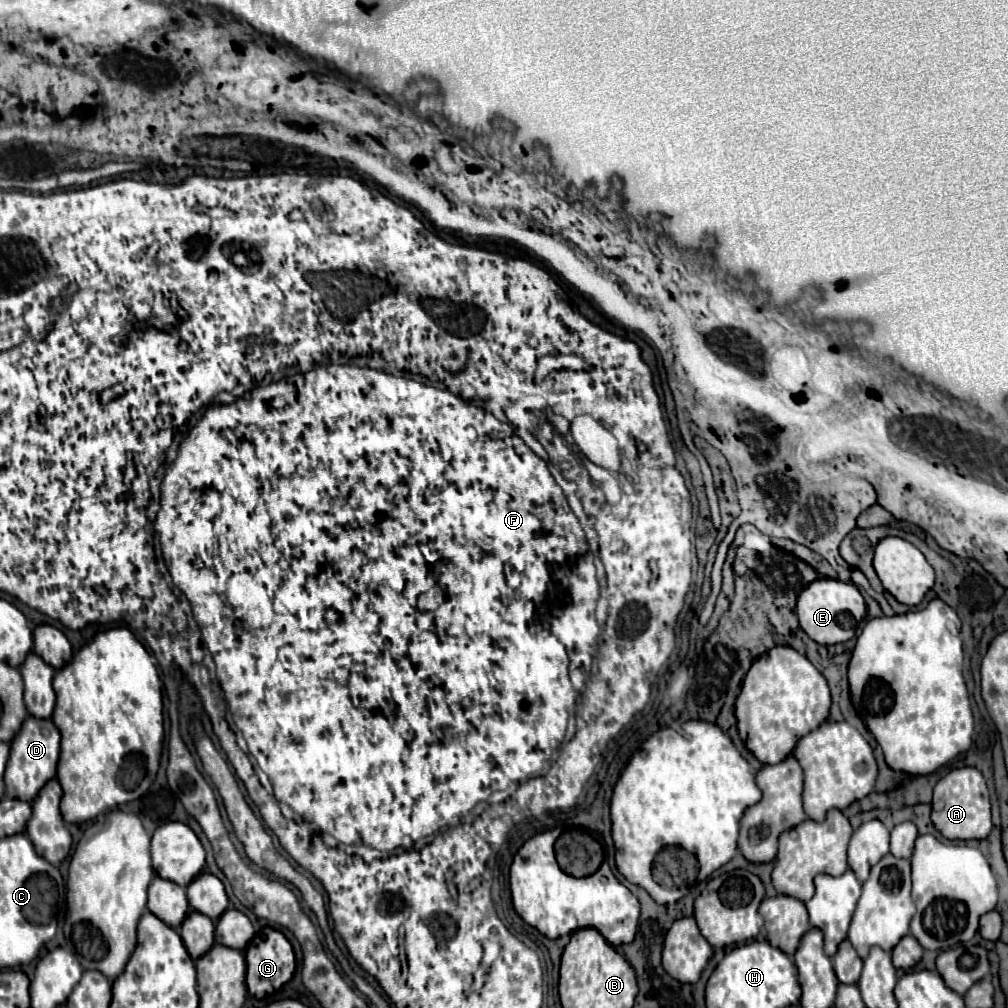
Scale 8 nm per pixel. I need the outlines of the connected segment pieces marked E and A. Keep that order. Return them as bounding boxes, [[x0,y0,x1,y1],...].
[[797,579,865,645],[933,767,991,839]]

